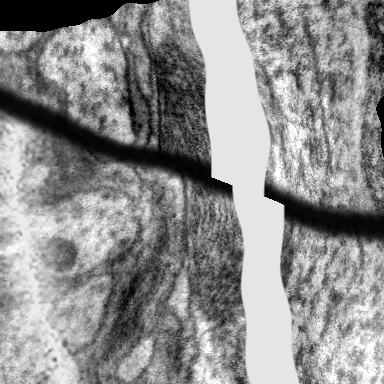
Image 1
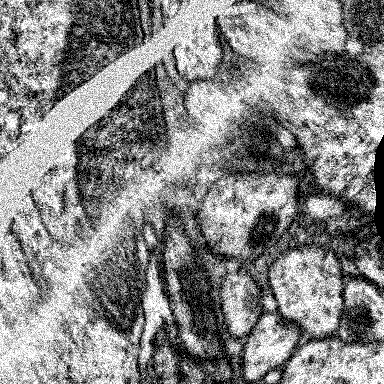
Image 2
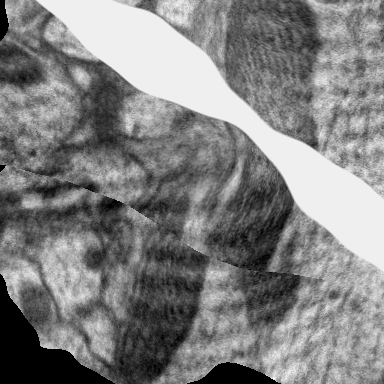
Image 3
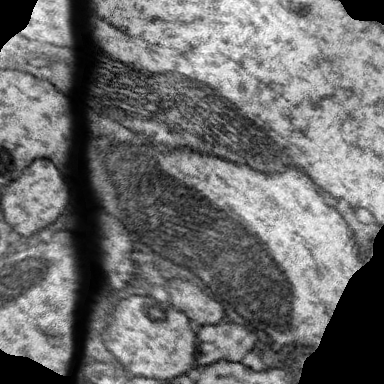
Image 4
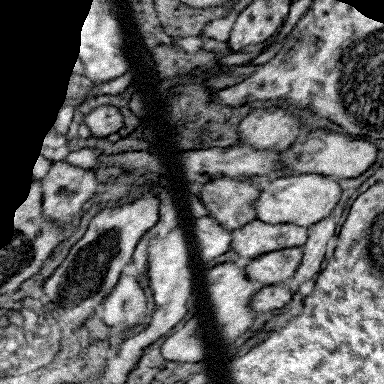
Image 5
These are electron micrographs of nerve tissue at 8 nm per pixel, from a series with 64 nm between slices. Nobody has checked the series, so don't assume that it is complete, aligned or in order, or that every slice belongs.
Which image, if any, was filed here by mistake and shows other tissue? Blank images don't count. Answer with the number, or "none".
5

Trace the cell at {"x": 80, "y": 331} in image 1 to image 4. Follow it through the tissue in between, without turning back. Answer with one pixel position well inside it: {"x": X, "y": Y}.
{"x": 202, "y": 308}

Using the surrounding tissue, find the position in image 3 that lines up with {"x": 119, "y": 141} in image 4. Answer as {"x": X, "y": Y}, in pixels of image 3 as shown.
{"x": 211, "y": 123}

